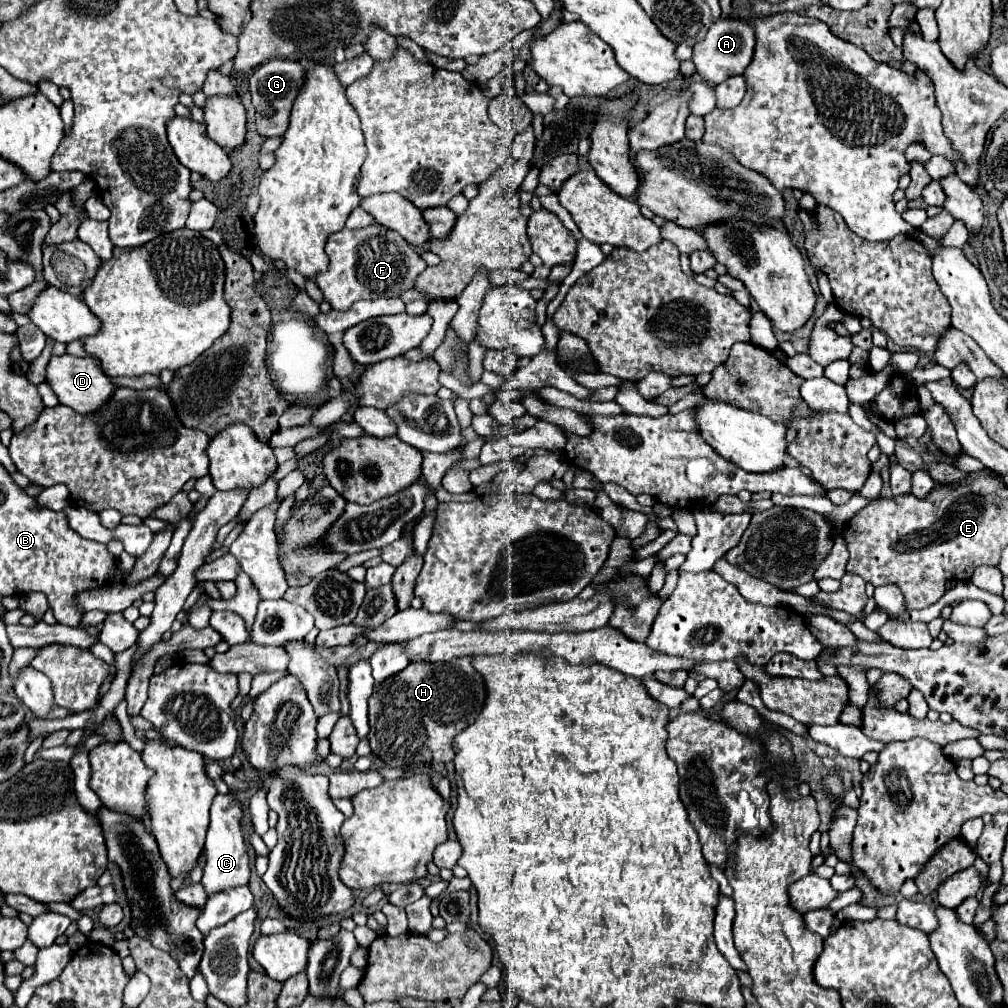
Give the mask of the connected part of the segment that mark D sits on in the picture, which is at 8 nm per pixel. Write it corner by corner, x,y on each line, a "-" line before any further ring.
62,355
62,357
52,357
48,367
46,367
46,381
50,383
52,391
58,395
62,405
68,405
70,409
76,409
78,413
92,415
100,407
108,403
108,399
114,395
116,387
112,385
110,377
102,371
98,361
90,357
72,357
72,355

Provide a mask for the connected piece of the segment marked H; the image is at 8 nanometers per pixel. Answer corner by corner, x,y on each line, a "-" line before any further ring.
472,657
452,663
410,663
402,673
374,685
368,699
368,743
388,767
408,763
448,763
454,759
454,737
470,727
486,703
486,685
472,667

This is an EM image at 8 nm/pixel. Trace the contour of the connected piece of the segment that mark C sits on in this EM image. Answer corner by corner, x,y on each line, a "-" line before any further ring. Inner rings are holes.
232,793
216,795
210,809
210,829
206,837
206,865
202,877
202,885
206,887
208,895
250,881
248,843
242,833
240,821
242,821
242,803

